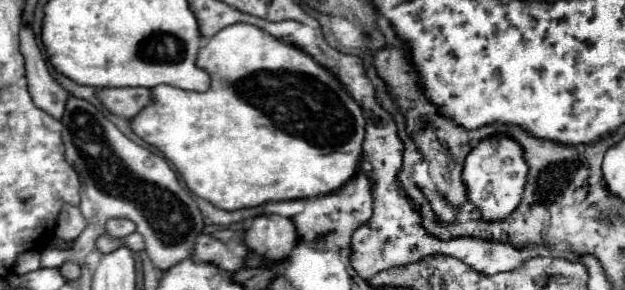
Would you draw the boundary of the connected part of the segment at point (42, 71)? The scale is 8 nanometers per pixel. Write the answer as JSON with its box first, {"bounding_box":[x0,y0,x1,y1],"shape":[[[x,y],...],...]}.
{"bounding_box":[19,26,69,118],"shape":[[[21,26],[19,38],[21,38],[21,54],[25,58],[29,92],[35,104],[47,114],[51,114],[53,118],[61,118],[65,112],[65,102],[69,92],[59,82],[55,82],[53,76],[49,74],[47,62],[35,42],[35,34],[31,26]]]}

